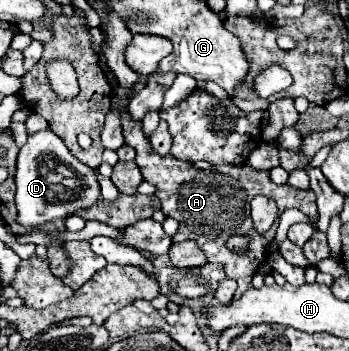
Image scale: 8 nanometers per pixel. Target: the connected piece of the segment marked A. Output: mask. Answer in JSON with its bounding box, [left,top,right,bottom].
[122,106,318,298]

